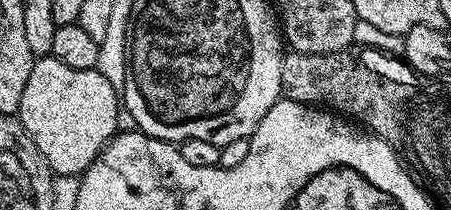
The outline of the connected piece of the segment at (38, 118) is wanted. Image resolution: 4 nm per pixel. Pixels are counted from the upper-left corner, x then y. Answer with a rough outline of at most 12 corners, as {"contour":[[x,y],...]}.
{"contour":[[35,61],[16,117],[55,175],[119,133],[96,68]]}

